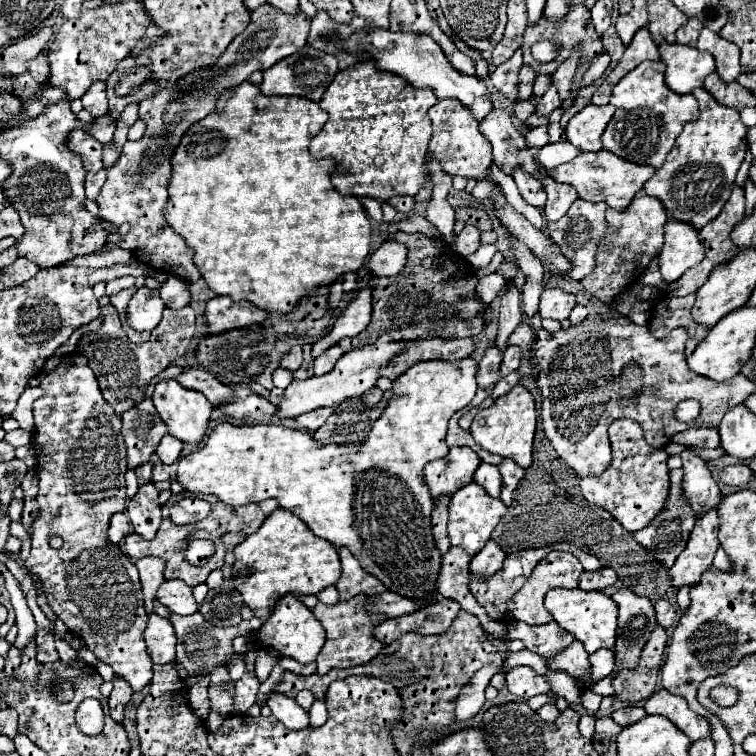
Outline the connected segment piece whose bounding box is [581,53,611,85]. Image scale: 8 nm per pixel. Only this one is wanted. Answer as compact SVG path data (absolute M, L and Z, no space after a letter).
M601 53L601 55L591 63L591 67L585 71L581 85L589 85L589 83L593 83L595 79L599 79L599 77L605 73L605 69L609 67L609 63L611 63L609 53Z

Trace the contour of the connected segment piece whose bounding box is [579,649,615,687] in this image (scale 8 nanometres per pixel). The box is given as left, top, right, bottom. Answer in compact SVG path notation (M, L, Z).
M601 649L601 651L591 653L589 661L591 661L593 673L591 673L591 677L587 681L579 681L579 687L585 687L585 685L589 687L589 683L611 675L611 671L615 669L615 653L611 649Z

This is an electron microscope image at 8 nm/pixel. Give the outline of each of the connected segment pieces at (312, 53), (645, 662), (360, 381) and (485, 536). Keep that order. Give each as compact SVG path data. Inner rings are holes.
M309 45L305 49L301 49L295 55L289 55L281 61L277 61L273 67L269 67L263 73L263 83L261 83L261 91L265 95L299 95L299 97L307 97L313 101L319 101L327 89L327 85L333 81L337 73L337 59L329 53L311 49Z
M657 625L641 651L641 659L635 669L621 669L613 677L615 695L627 703L639 703L655 691L657 673L663 659L663 649L667 645L665 627Z
M383 333L375 343L365 345L365 347L355 347L343 353L331 373L325 373L321 377L309 377L305 381L293 381L283 393L283 399L279 403L279 415L291 419L301 413L313 411L317 407L327 407L327 405L333 407L333 405L343 403L345 399L361 397L365 391L369 391L377 383L381 369L389 365L401 351L405 351L413 343L417 341L391 341L389 333Z
M469 483L465 487L461 487L449 503L449 539L451 545L465 549L471 557L477 555L477 551L483 549L483 545L489 541L491 531L495 529L495 525L499 523L499 519L505 515L507 507L501 499L489 497L489 493L477 485L477 483Z

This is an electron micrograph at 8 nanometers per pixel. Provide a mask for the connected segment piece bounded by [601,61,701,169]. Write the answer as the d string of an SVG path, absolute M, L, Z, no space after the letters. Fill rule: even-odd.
M643 61L629 73L629 77L631 83L623 83L621 79L613 87L611 105L617 107L617 115L613 115L609 121L601 143L603 149L615 153L617 157L659 169L665 163L665 157L671 151L683 125L687 121L695 121L701 115L699 103L693 95L677 95L665 85L663 61Z

